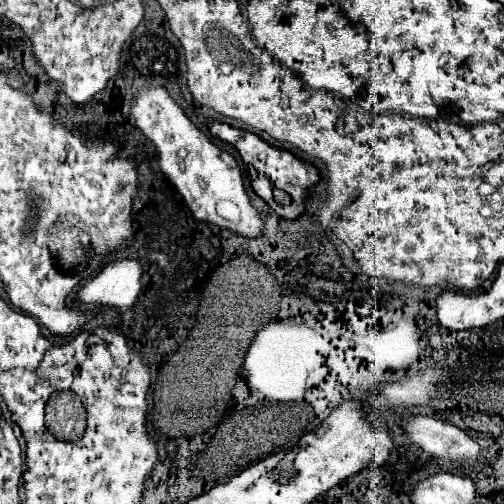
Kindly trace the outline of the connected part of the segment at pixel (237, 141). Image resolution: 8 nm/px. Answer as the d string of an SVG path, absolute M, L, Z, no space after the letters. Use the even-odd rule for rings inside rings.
M208 122L208 130L210 130L212 136L216 136L216 138L220 138L224 142L230 142L240 152L244 164L248 164L248 166L252 166L256 170L256 176L252 180L252 188L278 216L292 220L292 218L296 218L296 216L300 216L304 212L308 188L312 188L320 178L318 170L312 164L298 160L288 150L270 146L268 142L264 142L260 136L256 136L252 132L238 130L234 126L224 124L224 122ZM276 192L284 192L288 196L288 202L278 202Z

